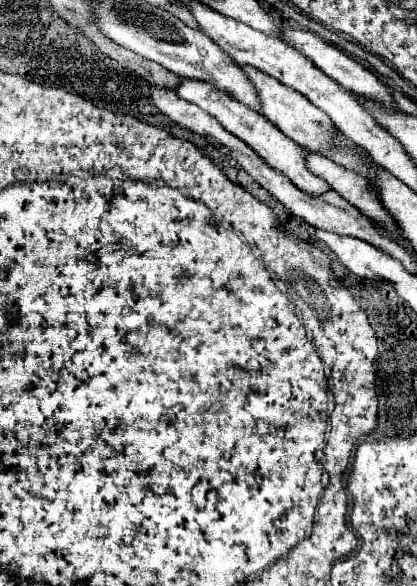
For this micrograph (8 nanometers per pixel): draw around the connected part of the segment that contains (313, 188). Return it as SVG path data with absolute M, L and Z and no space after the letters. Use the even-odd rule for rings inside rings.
M182 78L182 84L176 88L178 96L182 96L184 100L196 104L198 108L202 108L204 112L208 112L210 116L214 116L228 132L236 134L240 140L244 140L266 164L270 164L270 168L282 172L286 178L290 178L290 182L304 190L306 194L324 194L330 190L330 186L314 176L308 168L306 168L306 148L302 148L300 144L294 144L294 140L290 140L288 136L284 136L274 124L270 124L264 116L260 116L258 112L252 112L250 108L246 108L244 104L238 104L238 100L234 100L232 96L226 96L226 92L220 92L218 88L214 88L214 84L206 84L200 80L190 80L190 78Z

